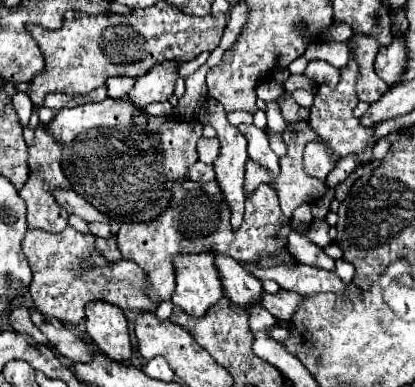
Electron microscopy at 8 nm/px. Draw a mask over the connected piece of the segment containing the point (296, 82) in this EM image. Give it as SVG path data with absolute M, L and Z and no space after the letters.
M289 76L289 80L285 82L285 88L289 88L289 92L293 92L295 88L311 88L311 80L305 76Z

